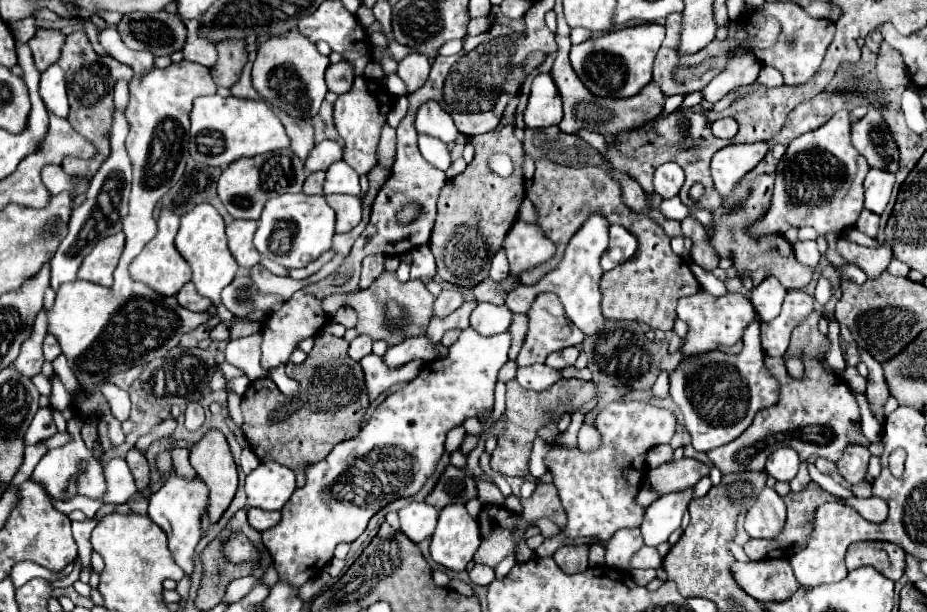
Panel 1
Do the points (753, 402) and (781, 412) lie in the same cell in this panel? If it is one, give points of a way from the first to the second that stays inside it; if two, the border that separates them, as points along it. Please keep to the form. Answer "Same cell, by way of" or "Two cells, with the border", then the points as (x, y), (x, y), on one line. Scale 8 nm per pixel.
Two cells, with the border (737, 438), (748, 430), (754, 417), (760, 411), (772, 407), (772, 405), (779, 401), (779, 381), (767, 370), (766, 365)

